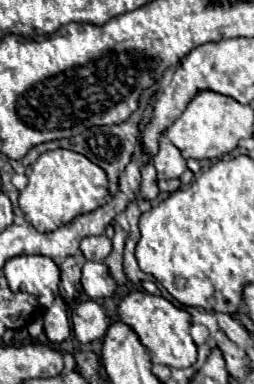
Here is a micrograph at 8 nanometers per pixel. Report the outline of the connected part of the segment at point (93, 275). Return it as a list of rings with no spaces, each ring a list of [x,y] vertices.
[[[86,262],[82,266],[82,278],[80,278],[82,290],[92,298],[106,298],[114,294],[114,280],[108,272],[108,266],[104,262]]]

